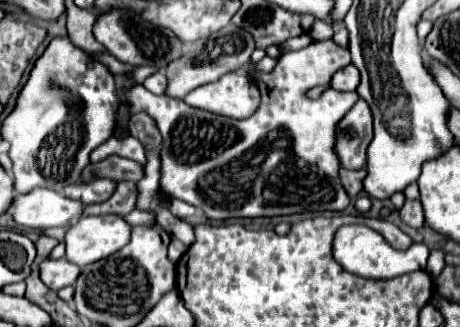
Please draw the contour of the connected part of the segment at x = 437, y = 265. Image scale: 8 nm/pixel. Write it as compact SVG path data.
M432 251L430 257L428 257L428 267L426 267L426 273L432 275L432 279L436 279L440 275L440 271L444 269L444 253L442 251Z

